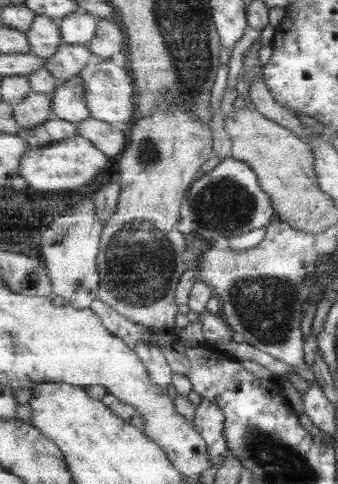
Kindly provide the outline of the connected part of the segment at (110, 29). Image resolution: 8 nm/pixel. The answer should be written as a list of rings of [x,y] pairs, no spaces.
[[[102,19],[98,23],[96,38],[90,42],[89,47],[95,60],[108,61],[114,54],[121,54],[126,43],[128,41],[123,27],[114,20]]]

